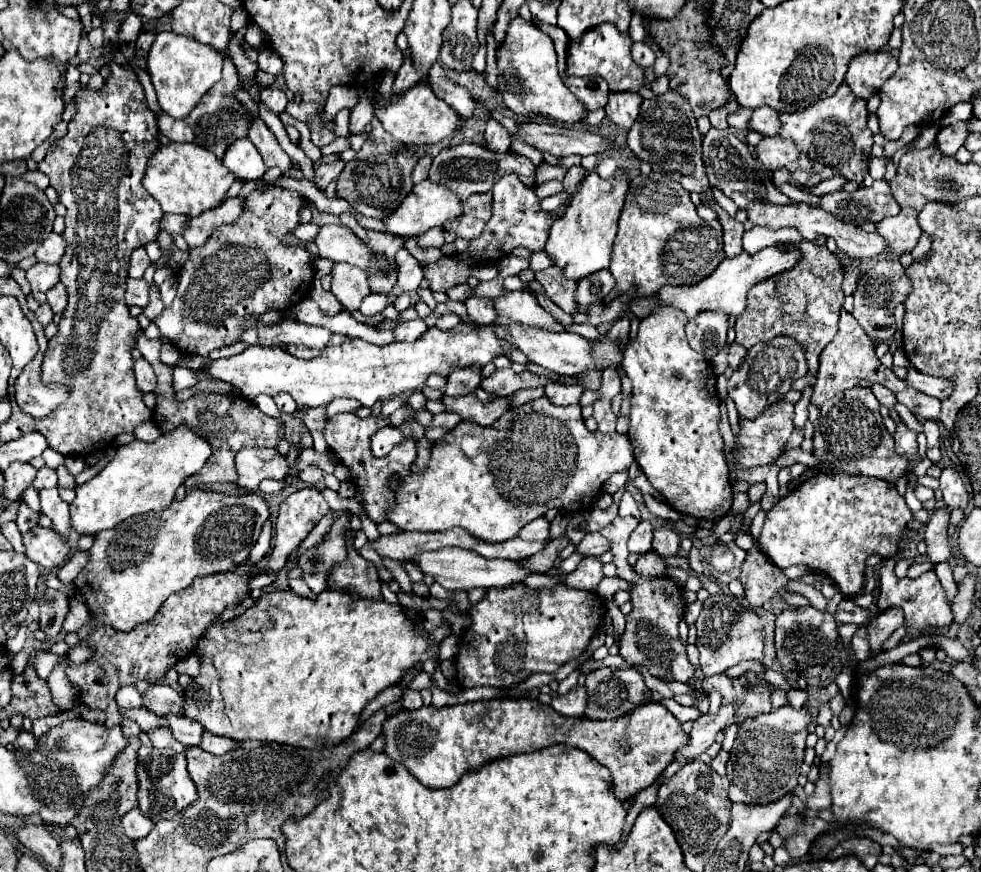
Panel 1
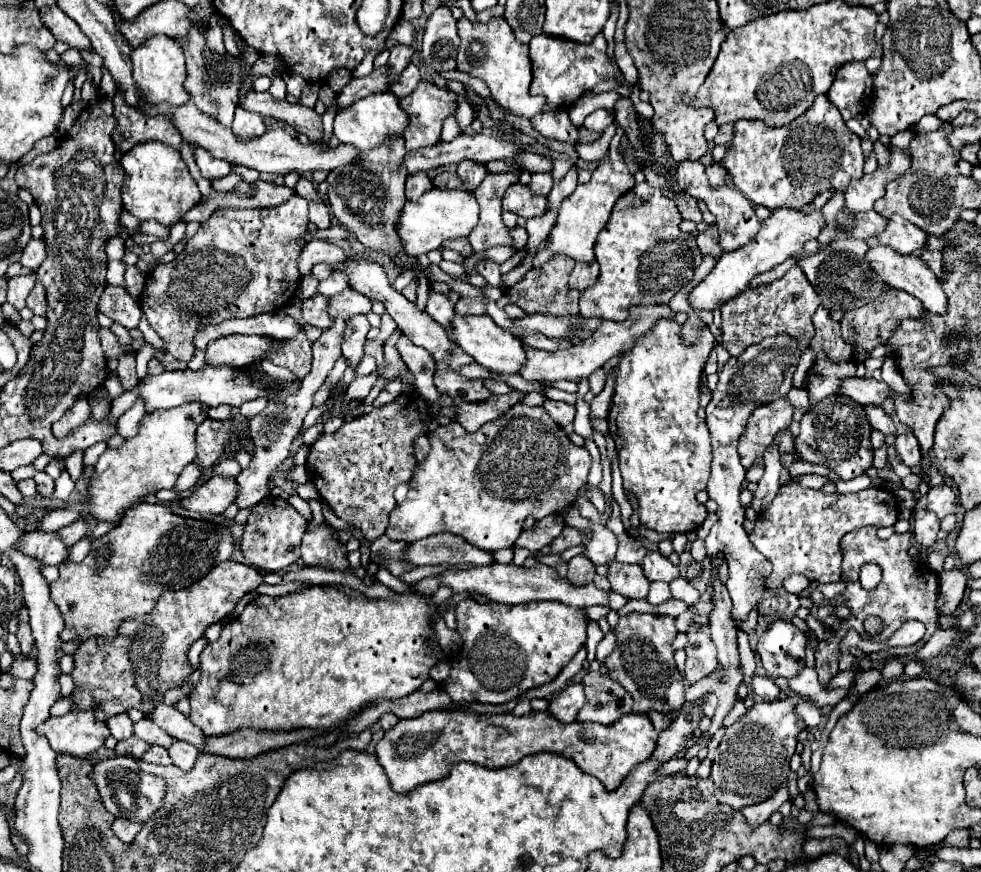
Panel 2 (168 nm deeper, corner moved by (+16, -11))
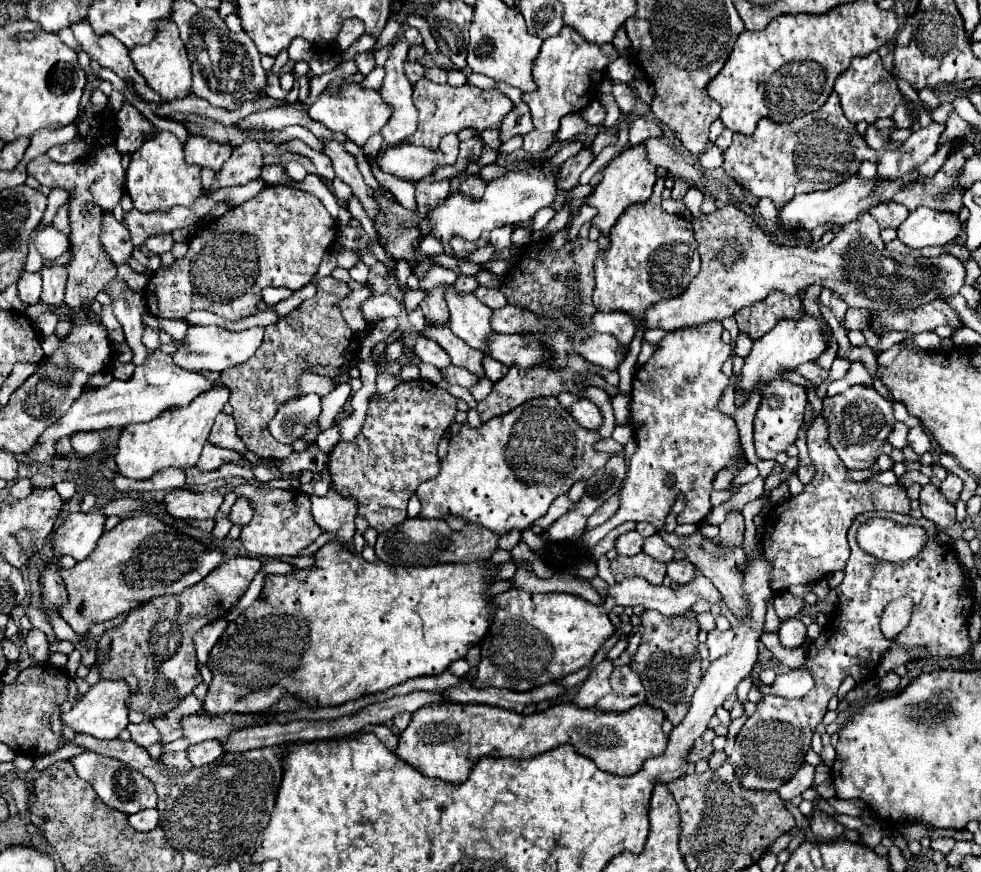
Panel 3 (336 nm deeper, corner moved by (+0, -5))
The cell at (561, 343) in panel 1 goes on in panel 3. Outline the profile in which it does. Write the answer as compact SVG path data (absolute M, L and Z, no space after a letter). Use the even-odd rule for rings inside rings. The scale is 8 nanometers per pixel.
M452 284L444 286L446 302L450 310L450 328L452 332L462 338L468 346L488 352L488 336L492 336L490 318L492 310L480 304L474 294L456 294Z

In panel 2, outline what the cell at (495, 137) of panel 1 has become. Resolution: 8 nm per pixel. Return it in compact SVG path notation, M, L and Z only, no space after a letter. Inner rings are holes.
M462 160L458 164L456 172L462 176L462 180L466 180L468 190L474 190L484 180L484 176L488 174L486 164L476 164L474 160Z

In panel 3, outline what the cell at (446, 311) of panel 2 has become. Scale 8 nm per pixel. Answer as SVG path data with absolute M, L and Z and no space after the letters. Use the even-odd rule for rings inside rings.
M460 274L456 278L456 282L454 282L454 288L458 292L474 292L478 288L478 280L476 280L476 276L464 276L464 274Z

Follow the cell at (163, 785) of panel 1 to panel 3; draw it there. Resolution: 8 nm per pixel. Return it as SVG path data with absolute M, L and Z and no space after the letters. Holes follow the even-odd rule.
M82 752L78 756L70 758L76 774L80 778L84 778L88 784L92 784L92 788L96 790L96 794L102 798L102 802L106 806L110 806L112 810L120 810L124 814L134 814L138 810L146 810L146 808L156 808L158 802L158 794L154 790L154 782L144 778L140 772L130 770L126 764L118 762L116 758L108 758L108 756L100 756L94 752Z

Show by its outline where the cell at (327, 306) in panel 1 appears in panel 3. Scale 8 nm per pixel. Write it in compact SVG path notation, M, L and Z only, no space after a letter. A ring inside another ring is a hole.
M364 286L364 288L360 288L360 290L352 290L352 292L350 292L344 300L340 300L340 304L338 304L338 308L340 308L346 324L350 326L350 330L352 330L354 334L362 334L364 328L366 328L366 322L364 322L362 316L360 316L360 306L362 306L362 302L364 302L368 296L372 296L372 288L370 288L370 286Z

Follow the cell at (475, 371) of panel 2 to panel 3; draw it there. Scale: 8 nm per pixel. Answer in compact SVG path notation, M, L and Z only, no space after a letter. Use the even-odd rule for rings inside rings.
M486 356L486 358L482 360L482 366L484 366L484 370L486 370L486 376L488 376L492 382L498 382L498 380L504 378L506 372L508 372L508 366L500 364L498 360L494 360L494 358L490 358L490 356Z

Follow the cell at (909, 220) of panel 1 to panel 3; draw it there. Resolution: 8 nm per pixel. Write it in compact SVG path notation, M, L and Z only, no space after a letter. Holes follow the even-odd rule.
M918 208L910 212L910 216L898 228L898 238L910 248L924 248L944 246L958 238L960 232L962 222L958 220L958 214Z

